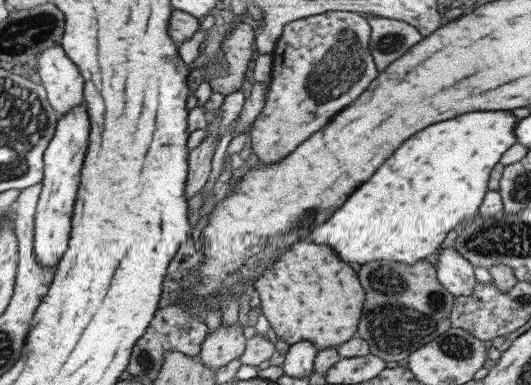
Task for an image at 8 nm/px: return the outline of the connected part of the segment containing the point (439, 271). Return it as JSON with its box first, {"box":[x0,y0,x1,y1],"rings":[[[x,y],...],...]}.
{"box":[435,247,475,297],"rings":[[[452,247],[436,249],[435,273],[437,281],[454,297],[467,297],[475,287],[471,263],[456,253]]]}

